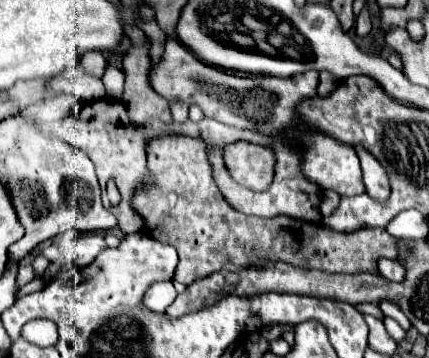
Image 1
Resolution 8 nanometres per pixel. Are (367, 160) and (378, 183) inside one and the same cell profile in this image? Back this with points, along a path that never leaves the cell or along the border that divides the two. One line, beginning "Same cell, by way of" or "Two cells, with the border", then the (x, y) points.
Same cell, by way of (372, 172)

